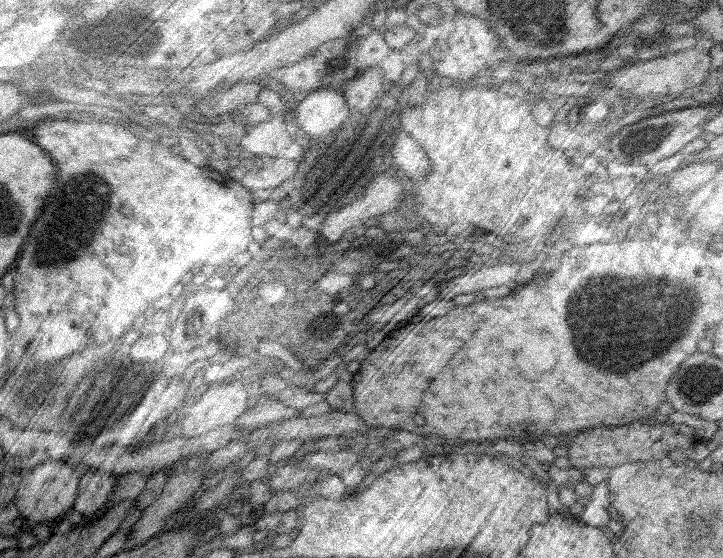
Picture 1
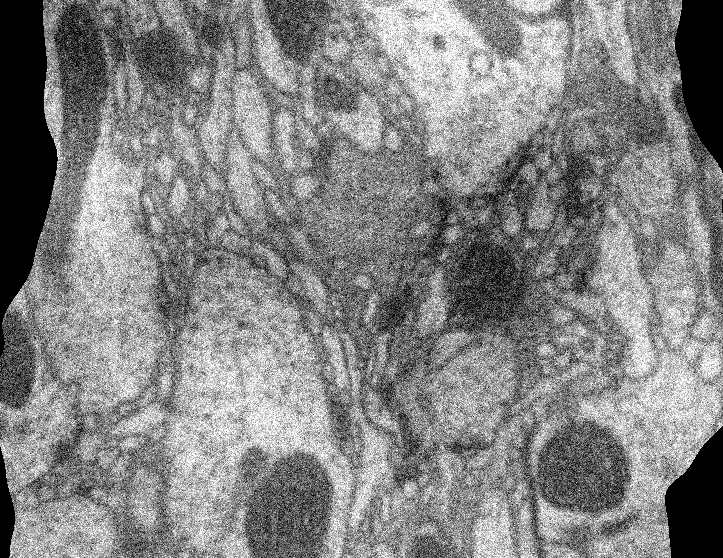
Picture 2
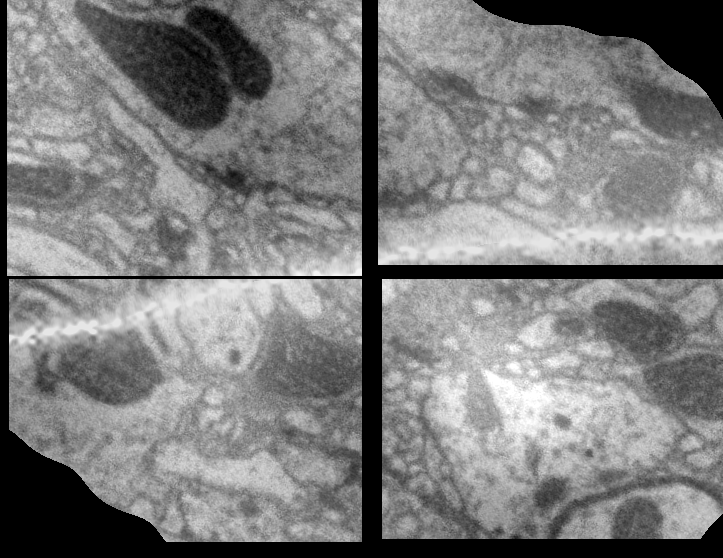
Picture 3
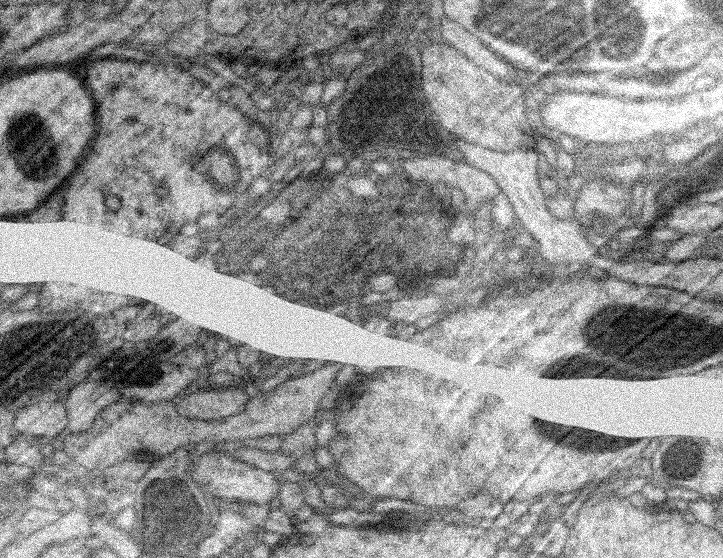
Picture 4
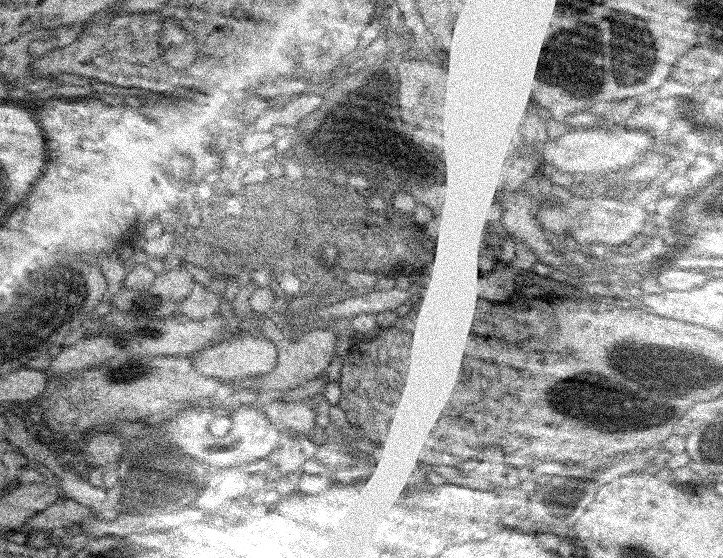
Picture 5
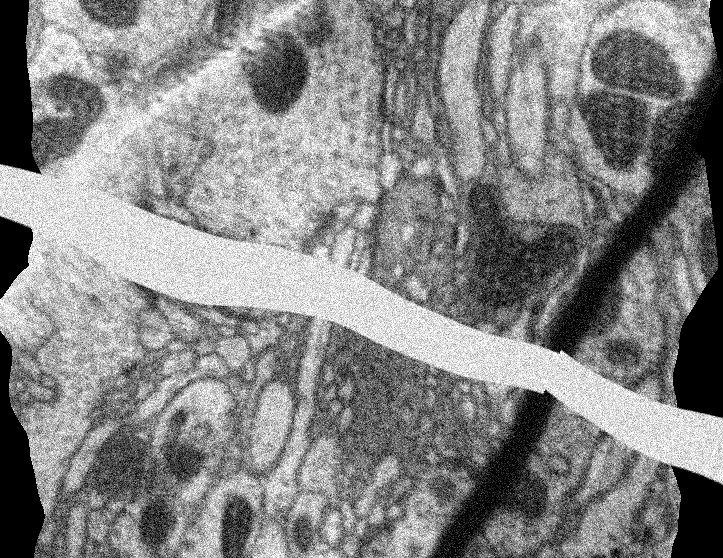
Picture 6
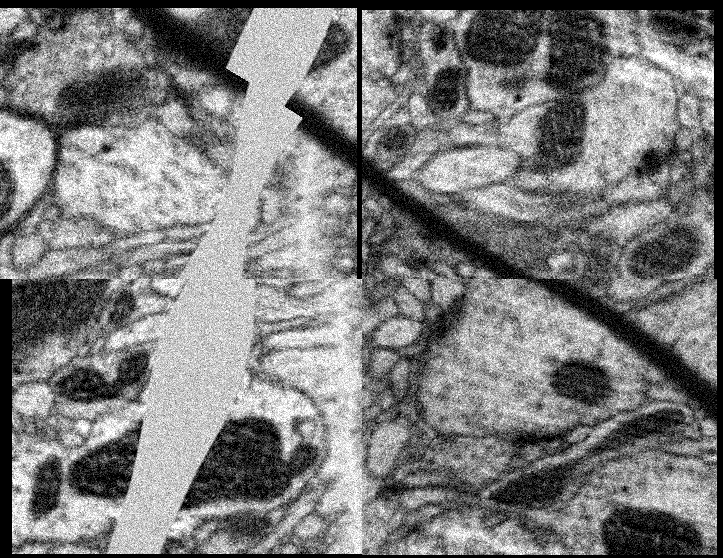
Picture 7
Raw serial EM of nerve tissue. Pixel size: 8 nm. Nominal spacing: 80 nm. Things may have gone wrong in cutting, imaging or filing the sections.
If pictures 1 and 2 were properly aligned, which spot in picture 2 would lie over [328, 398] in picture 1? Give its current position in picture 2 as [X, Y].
[233, 232]

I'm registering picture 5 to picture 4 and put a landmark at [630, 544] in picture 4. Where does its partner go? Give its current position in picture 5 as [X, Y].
[658, 521]

